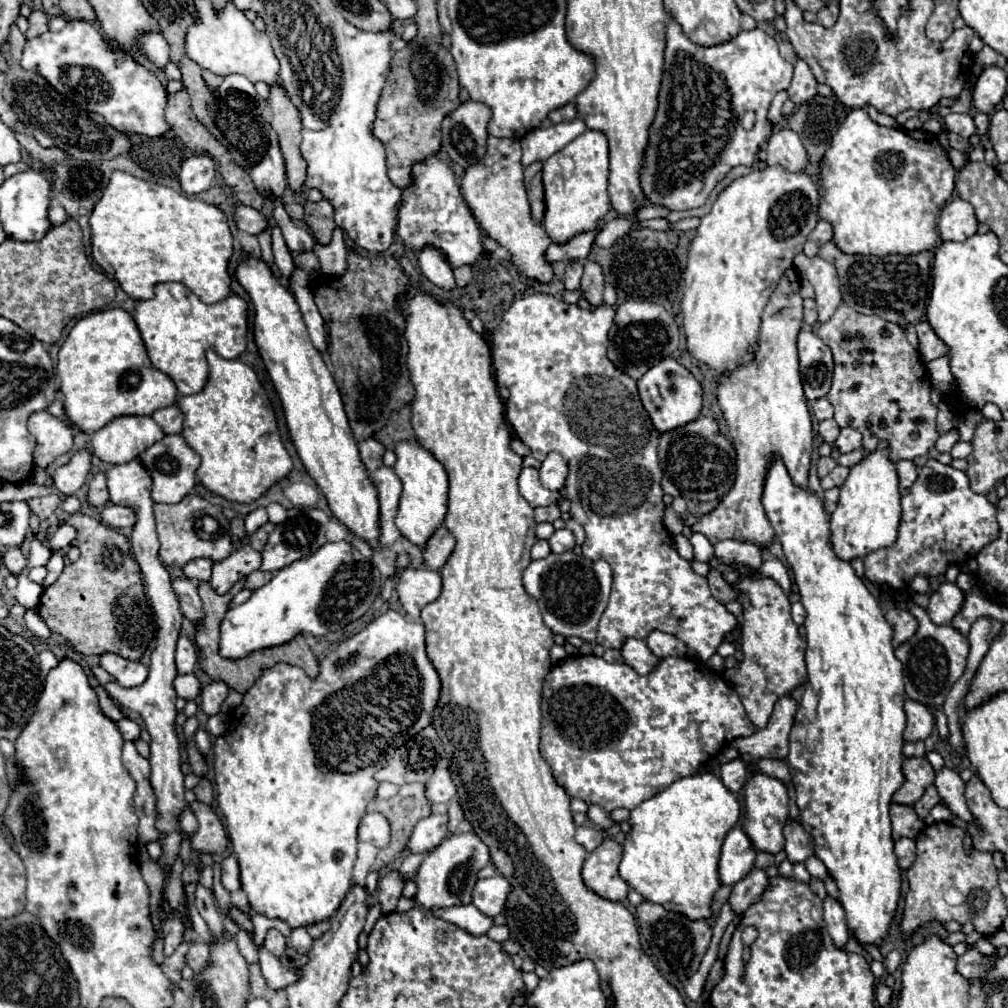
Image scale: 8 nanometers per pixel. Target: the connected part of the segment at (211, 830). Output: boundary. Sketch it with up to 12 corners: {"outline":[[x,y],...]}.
{"outline":[[198,800],[190,810],[198,820],[188,836],[196,852],[224,852],[228,844],[216,812]]}

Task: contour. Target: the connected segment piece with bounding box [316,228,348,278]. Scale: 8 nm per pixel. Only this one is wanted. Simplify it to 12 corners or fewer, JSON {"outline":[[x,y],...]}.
{"outline":[[342,230],[328,244],[330,254],[316,254],[322,274],[338,278],[346,272]]}

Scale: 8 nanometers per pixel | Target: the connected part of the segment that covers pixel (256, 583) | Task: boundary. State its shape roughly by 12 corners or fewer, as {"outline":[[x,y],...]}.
{"outline":[[256,570],[246,576],[244,588],[256,590],[270,582],[272,574]]}

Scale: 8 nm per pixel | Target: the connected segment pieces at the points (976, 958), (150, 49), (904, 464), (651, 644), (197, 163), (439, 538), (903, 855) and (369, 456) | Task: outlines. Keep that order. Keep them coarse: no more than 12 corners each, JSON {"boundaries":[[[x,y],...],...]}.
{"boundaries":[[[976,948],[958,956],[956,972],[984,980],[996,958],[984,958]],[[142,34],[152,64],[168,64],[170,46],[162,34]],[[914,462],[896,464],[900,490],[910,488],[918,476]],[[652,630],[646,646],[658,658],[684,656],[686,646],[672,634]],[[200,154],[182,162],[178,180],[186,194],[212,186],[214,160]],[[444,526],[422,548],[424,568],[440,570],[454,548]],[[900,838],[894,844],[898,866],[908,870],[916,858],[916,842]],[[374,438],[358,442],[368,472],[382,466],[384,446]]]}

